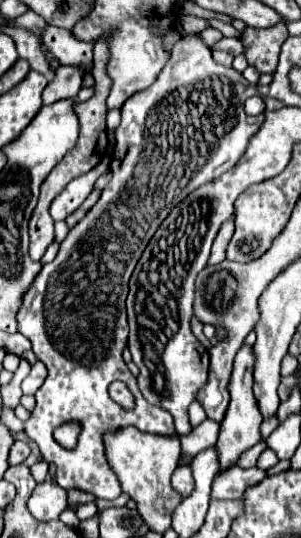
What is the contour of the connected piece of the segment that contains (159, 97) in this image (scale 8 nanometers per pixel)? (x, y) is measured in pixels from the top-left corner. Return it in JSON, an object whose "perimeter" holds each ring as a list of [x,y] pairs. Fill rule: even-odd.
{"perimeter":[[[183,36],[183,38],[173,46],[171,58],[169,58],[167,66],[163,68],[163,72],[159,74],[159,78],[155,80],[155,84],[151,84],[149,88],[145,88],[145,90],[141,90],[141,92],[137,92],[137,94],[133,94],[133,96],[123,104],[123,108],[121,108],[121,124],[119,124],[119,128],[117,128],[117,132],[115,132],[115,134],[117,134],[117,144],[115,144],[113,162],[111,162],[111,174],[113,174],[113,178],[111,178],[111,182],[105,186],[105,190],[101,192],[99,202],[87,212],[87,216],[85,216],[75,228],[69,230],[67,238],[65,238],[65,240],[61,242],[61,246],[59,246],[59,252],[57,252],[55,260],[53,260],[51,264],[43,264],[41,272],[35,276],[33,284],[29,286],[29,290],[27,290],[27,292],[23,294],[23,298],[21,298],[21,308],[19,308],[19,312],[17,312],[19,330],[21,330],[21,334],[23,334],[25,338],[29,338],[29,342],[33,344],[33,352],[37,354],[37,358],[39,358],[39,360],[47,366],[47,370],[49,370],[47,380],[43,382],[43,386],[41,386],[41,388],[37,390],[37,394],[35,394],[37,404],[35,404],[35,410],[31,412],[31,418],[25,422],[25,434],[27,434],[33,442],[37,442],[37,446],[41,448],[43,460],[57,466],[57,484],[59,484],[61,488],[65,488],[65,490],[83,490],[83,492],[89,492],[89,494],[93,494],[93,496],[107,498],[107,500],[113,500],[113,498],[117,498],[117,496],[121,494],[119,478],[115,476],[115,472],[111,470],[111,466],[109,466],[109,462],[107,462],[107,458],[105,458],[105,444],[103,444],[103,438],[105,438],[107,434],[113,434],[113,432],[117,432],[117,430],[121,430],[121,428],[127,428],[127,426],[135,426],[135,428],[141,430],[141,432],[149,432],[149,434],[157,434],[157,436],[175,436],[175,434],[177,434],[171,414],[169,414],[167,410],[159,408],[159,406],[149,404],[149,402],[143,398],[143,394],[139,392],[139,386],[137,386],[137,378],[129,372],[127,364],[125,364],[123,358],[121,358],[121,352],[123,352],[123,348],[125,348],[125,344],[127,344],[127,332],[129,332],[129,328],[127,328],[127,310],[125,310],[125,300],[127,300],[127,292],[129,292],[129,278],[131,278],[131,274],[133,274],[133,270],[135,270],[135,266],[137,266],[137,262],[139,262],[139,258],[141,258],[141,254],[143,254],[143,250],[145,250],[145,246],[149,244],[151,236],[157,232],[159,224],[169,216],[169,212],[171,212],[181,200],[185,200],[193,190],[197,190],[197,188],[203,186],[203,184],[209,184],[209,182],[217,180],[223,172],[231,170],[231,168],[241,160],[243,152],[247,150],[249,140],[255,136],[255,132],[259,132],[261,124],[265,122],[265,114],[247,116],[247,114],[243,112],[245,100],[247,100],[249,96],[257,96],[257,94],[259,94],[259,92],[257,92],[257,86],[251,86],[237,70],[219,66],[219,64],[211,58],[211,50],[199,40],[199,36]],[[63,266],[67,266],[67,272],[65,272],[65,274],[71,274],[71,278],[67,278],[67,280],[63,280],[63,272],[61,272]],[[113,380],[123,380],[123,382],[129,386],[129,390],[133,392],[137,404],[135,404],[135,408],[133,408],[131,412],[129,412],[129,410],[123,410],[117,402],[111,400],[107,388],[109,388],[109,384],[111,384]],[[71,420],[75,420],[75,422],[81,424],[81,434],[79,434],[77,448],[67,450],[67,448],[59,446],[59,444],[53,440],[53,430],[55,430],[57,426],[65,424],[65,422],[71,422]]]}

